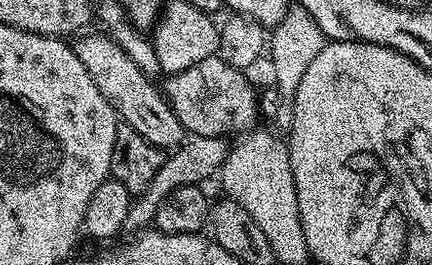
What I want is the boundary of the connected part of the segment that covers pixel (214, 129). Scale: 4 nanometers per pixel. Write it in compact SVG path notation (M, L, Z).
M216 56L209 60L201 60L201 64L193 64L193 68L185 68L185 72L177 72L166 79L165 97L171 103L171 111L177 116L177 120L183 126L184 131L191 136L242 136L254 129L260 121L259 97L257 90L251 87L251 82L246 78L247 74L242 69L234 67Z

